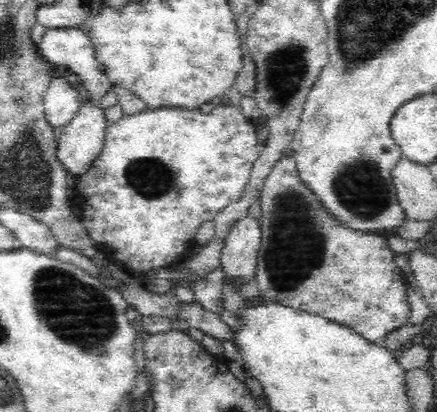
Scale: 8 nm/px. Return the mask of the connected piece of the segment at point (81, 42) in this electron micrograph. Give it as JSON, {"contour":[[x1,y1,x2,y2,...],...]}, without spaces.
{"contour":[[62,27,50,28,43,33,41,41,35,45,37,54,43,61,49,61,53,65,63,65,63,67,70,67,76,71,84,81,85,89,87,90,87,100,91,106,97,106,101,97,111,90,112,83,108,79,105,71,97,68,98,62,95,58,95,49,93,48,92,39,89,37,81,27]]}

